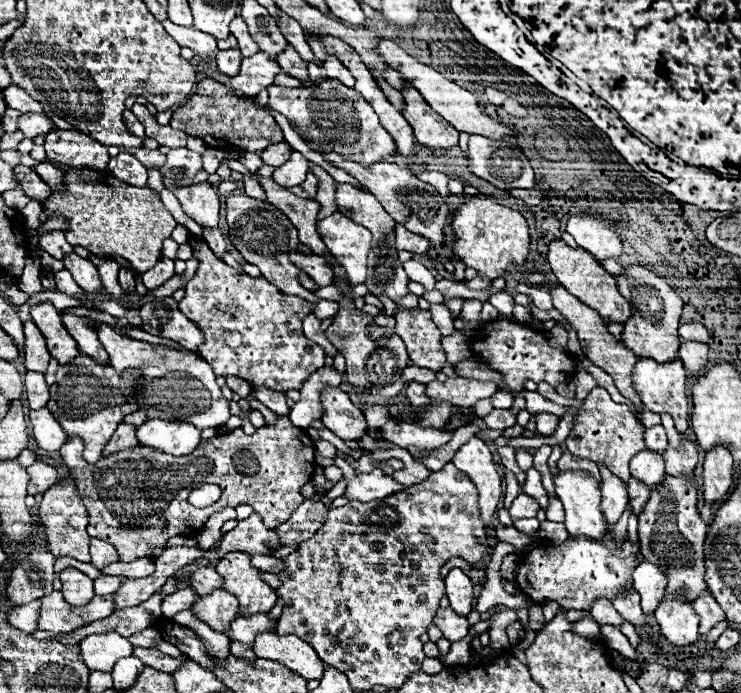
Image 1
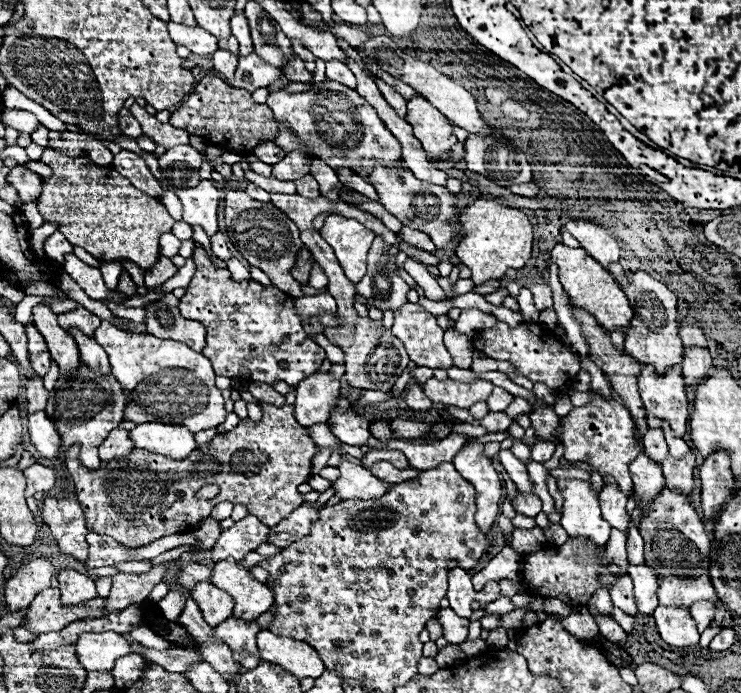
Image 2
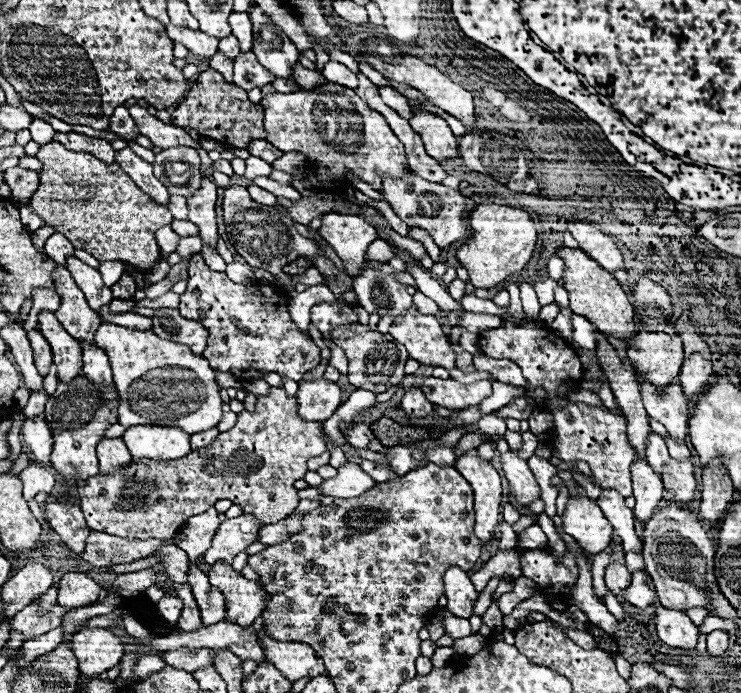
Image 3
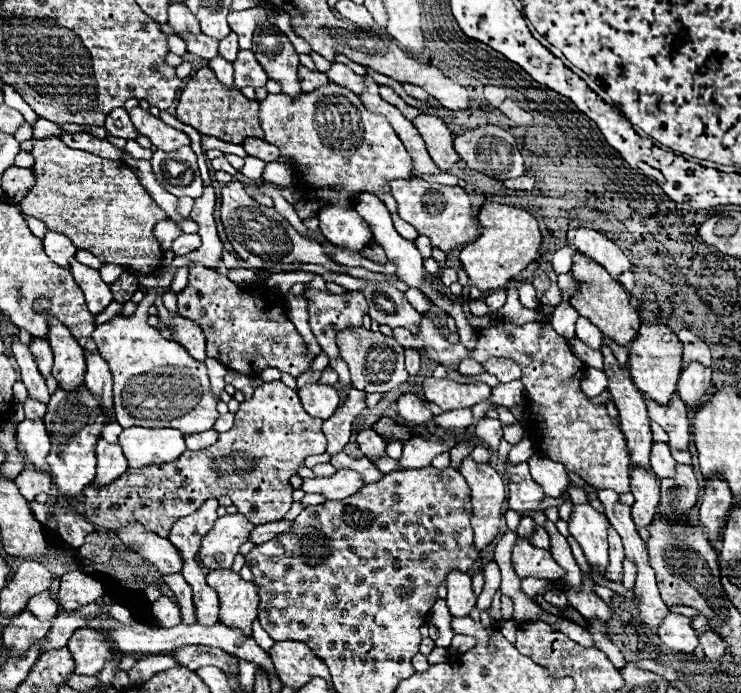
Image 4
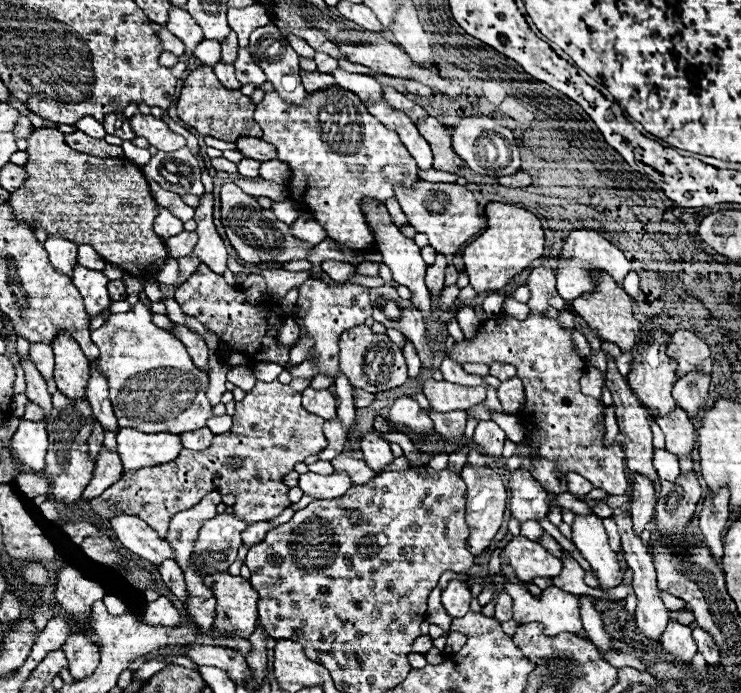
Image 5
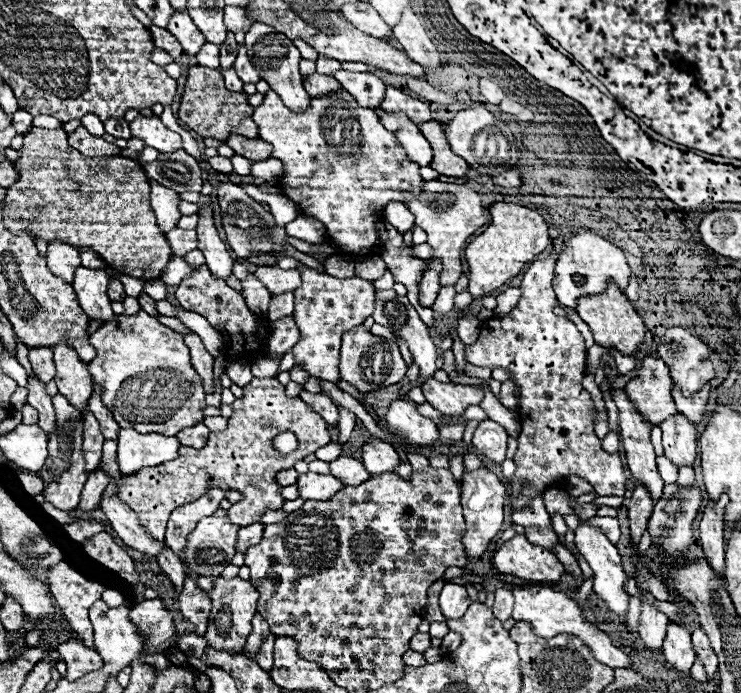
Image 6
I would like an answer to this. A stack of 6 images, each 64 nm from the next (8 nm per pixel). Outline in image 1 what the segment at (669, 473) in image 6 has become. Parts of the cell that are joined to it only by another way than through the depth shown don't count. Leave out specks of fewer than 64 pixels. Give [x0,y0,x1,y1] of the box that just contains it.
[644,426,668,454]

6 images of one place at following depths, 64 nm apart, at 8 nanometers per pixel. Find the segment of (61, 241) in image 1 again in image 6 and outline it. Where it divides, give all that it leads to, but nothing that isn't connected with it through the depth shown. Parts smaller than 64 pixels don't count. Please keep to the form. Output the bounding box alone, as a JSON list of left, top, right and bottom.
[48,242,82,284]

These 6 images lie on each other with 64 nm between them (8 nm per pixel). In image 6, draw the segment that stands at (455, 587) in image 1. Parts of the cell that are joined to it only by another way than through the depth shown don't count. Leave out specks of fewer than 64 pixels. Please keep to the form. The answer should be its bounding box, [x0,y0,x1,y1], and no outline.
[440,582,470,620]

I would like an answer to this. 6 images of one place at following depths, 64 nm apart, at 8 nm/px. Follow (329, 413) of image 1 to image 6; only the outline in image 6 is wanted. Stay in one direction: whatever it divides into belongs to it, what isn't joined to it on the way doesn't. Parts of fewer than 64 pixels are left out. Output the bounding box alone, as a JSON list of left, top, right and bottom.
[362,438,400,476]

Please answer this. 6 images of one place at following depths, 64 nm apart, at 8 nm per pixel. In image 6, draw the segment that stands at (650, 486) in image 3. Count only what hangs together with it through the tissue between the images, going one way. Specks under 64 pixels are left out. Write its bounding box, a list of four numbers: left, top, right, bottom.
[628,484,652,544]

